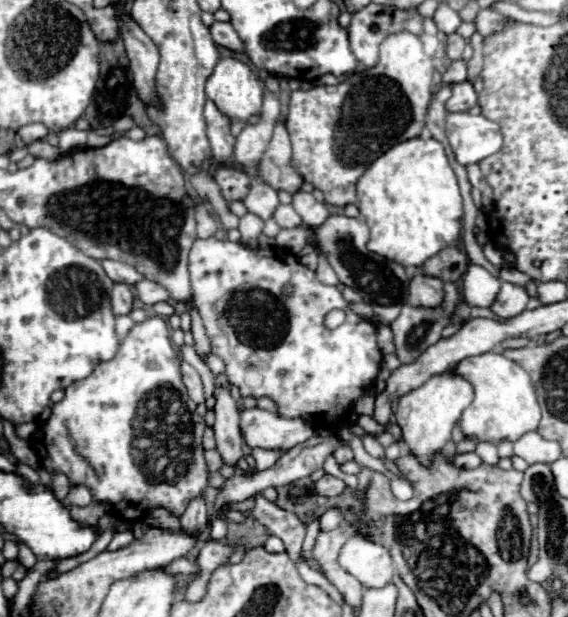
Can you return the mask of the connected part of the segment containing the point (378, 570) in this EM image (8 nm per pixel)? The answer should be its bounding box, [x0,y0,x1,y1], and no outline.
[338,536,394,588]

